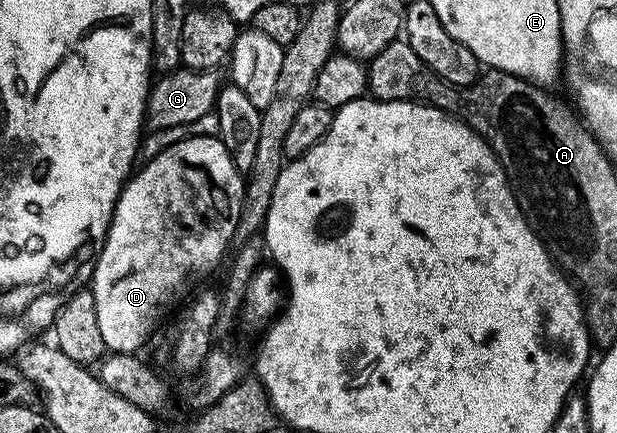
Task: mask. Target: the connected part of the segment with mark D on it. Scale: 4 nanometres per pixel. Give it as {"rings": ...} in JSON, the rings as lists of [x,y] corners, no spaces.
{"rings":[[[217,136],[211,138],[187,137],[181,142],[171,144],[171,148],[159,152],[159,156],[148,159],[144,165],[145,167],[142,170],[140,167],[130,177],[121,189],[120,196],[117,197],[117,203],[113,209],[113,218],[109,221],[109,230],[105,233],[105,240],[99,247],[101,255],[98,256],[97,267],[93,270],[91,289],[95,296],[95,316],[99,316],[99,333],[103,335],[103,344],[106,351],[114,354],[137,354],[140,351],[140,346],[148,340],[149,333],[156,328],[157,321],[192,288],[193,282],[199,281],[208,270],[213,270],[220,264],[225,250],[230,249],[232,233],[235,232],[236,221],[239,220],[240,204],[244,198],[243,174],[232,163],[227,148],[224,147]]]}

